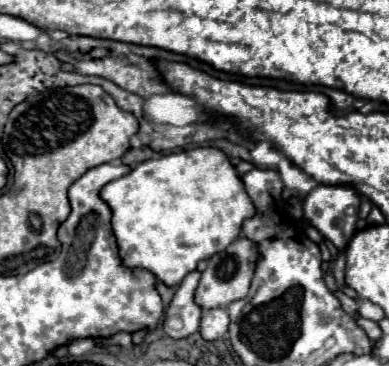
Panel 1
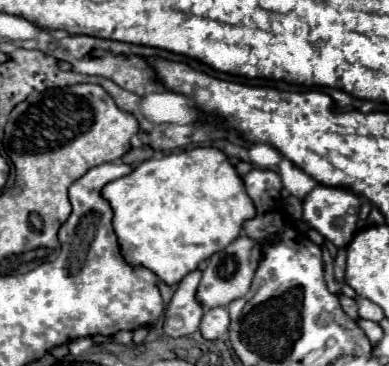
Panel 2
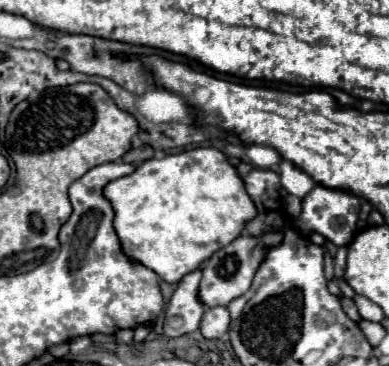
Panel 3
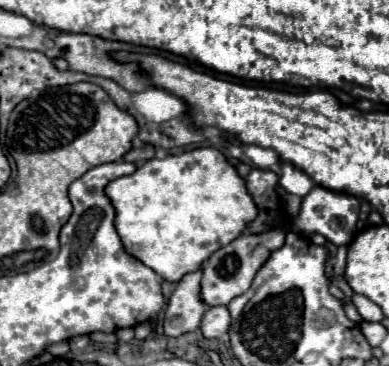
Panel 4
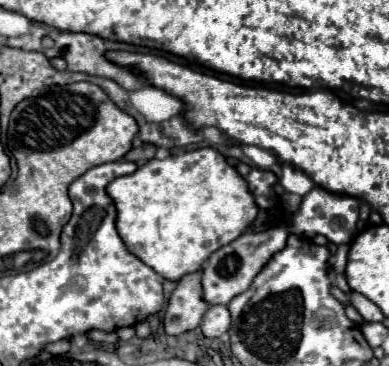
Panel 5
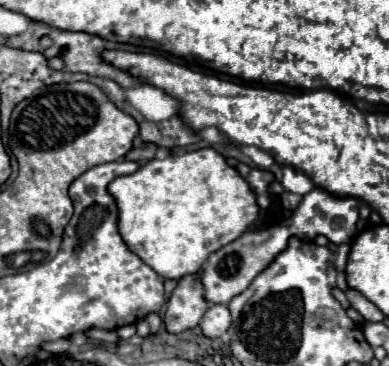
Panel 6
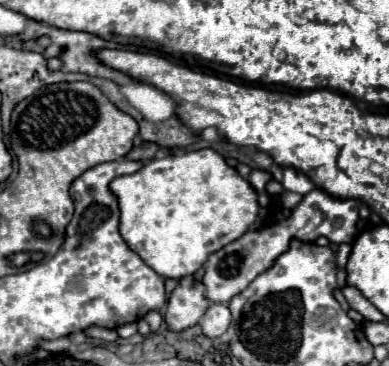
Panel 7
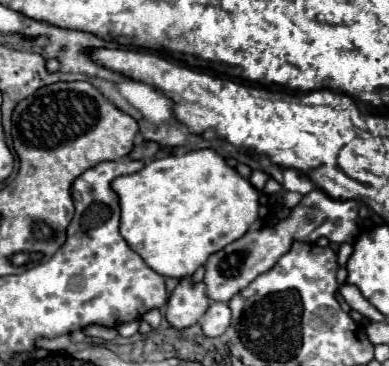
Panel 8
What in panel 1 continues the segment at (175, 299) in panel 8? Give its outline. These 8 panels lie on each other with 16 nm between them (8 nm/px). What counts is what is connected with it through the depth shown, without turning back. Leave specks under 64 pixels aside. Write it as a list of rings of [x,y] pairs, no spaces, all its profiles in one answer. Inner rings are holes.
[[[190,272],[178,286],[164,316],[164,332],[170,338],[184,338],[198,330],[202,308],[194,302],[194,290],[200,282],[200,272]]]

